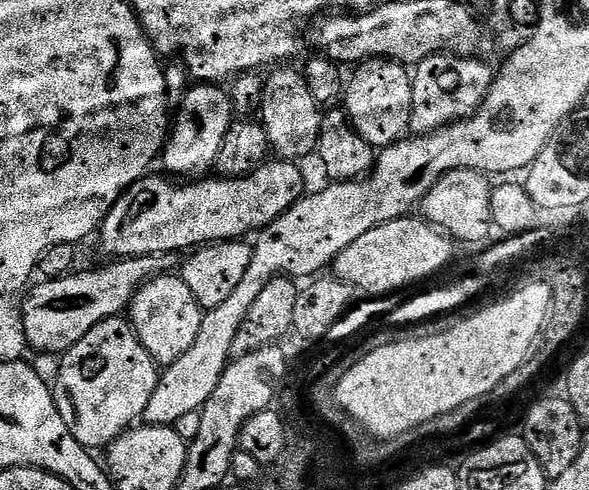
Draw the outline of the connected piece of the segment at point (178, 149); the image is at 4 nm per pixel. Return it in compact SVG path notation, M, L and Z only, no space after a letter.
M193 84L183 99L185 107L181 115L176 115L171 126L171 133L160 155L160 165L165 165L169 174L178 174L181 180L200 180L217 165L217 157L223 148L223 136L235 120L230 91L217 84Z

